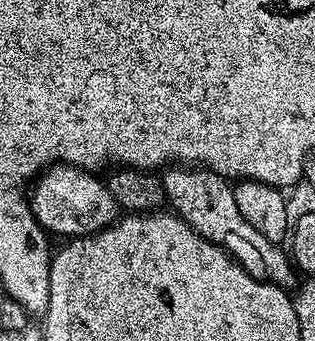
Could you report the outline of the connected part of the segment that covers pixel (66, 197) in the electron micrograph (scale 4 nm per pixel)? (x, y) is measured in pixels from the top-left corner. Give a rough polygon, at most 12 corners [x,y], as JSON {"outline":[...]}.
{"outline":[[48,168],[29,192],[42,227],[94,236],[121,207],[98,175]]}

